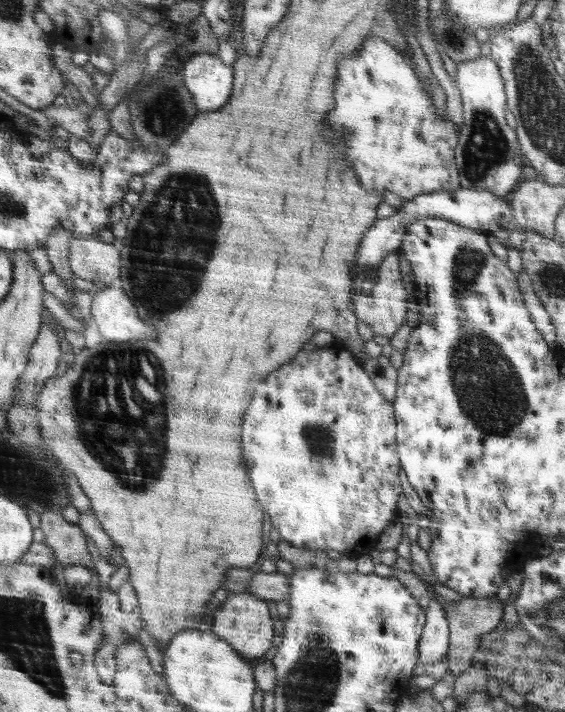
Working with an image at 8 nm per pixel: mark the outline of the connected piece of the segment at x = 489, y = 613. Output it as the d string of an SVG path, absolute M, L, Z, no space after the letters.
M497 596L484 598L463 598L445 605L445 615L449 622L449 648L445 661L448 663L447 672L454 678L471 669L473 656L479 648L479 639L492 632L501 622L504 603Z

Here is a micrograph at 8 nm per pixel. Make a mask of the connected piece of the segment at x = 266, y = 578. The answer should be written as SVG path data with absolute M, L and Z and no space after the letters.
M279 571L272 573L258 572L246 582L246 593L272 602L287 600L289 595L289 577Z

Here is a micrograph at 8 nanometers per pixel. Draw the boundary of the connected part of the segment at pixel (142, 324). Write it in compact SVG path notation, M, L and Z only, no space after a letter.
M121 284L107 286L104 290L96 291L94 302L94 318L105 340L115 343L128 343L136 339L156 338L158 332L154 332L152 326L148 326L134 304L133 298Z

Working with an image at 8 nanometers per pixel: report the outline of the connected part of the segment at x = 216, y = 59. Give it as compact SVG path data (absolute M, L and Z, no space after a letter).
M203 52L192 55L183 62L185 85L195 98L202 113L216 112L226 106L233 90L233 69L226 66L218 53Z

